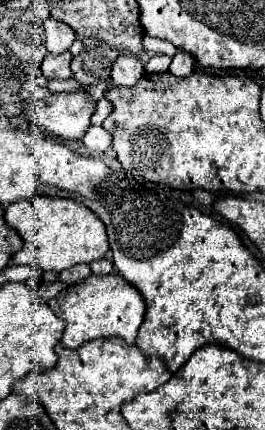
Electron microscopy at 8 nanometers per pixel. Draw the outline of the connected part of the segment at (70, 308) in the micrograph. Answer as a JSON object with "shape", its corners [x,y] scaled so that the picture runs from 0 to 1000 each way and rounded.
{"shape":[[[438,635],[385,640],[385,644],[340,640],[287,663],[257,663],[226,686],[189,695],[181,709],[226,742],[249,747],[226,798],[257,812],[287,812],[309,798],[370,784],[453,784],[483,802],[506,802],[521,760],[536,756],[551,728],[536,686]]]}

